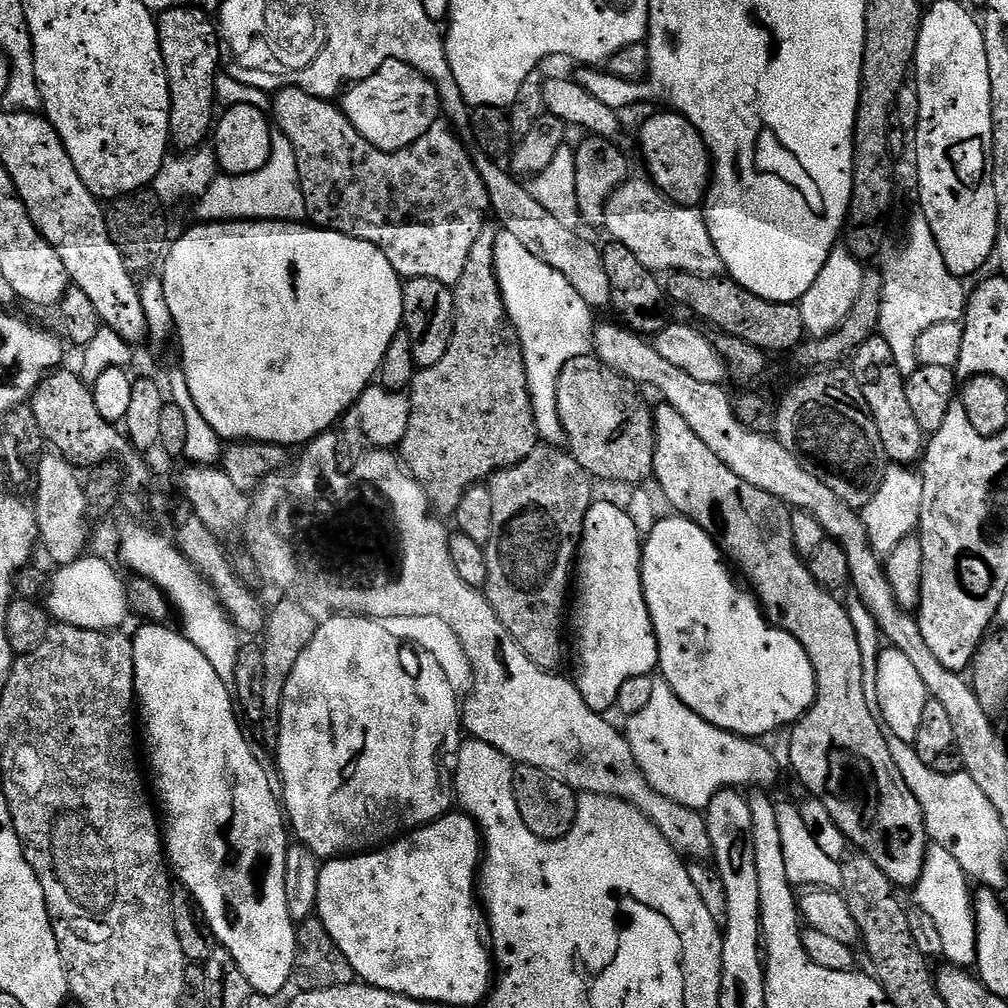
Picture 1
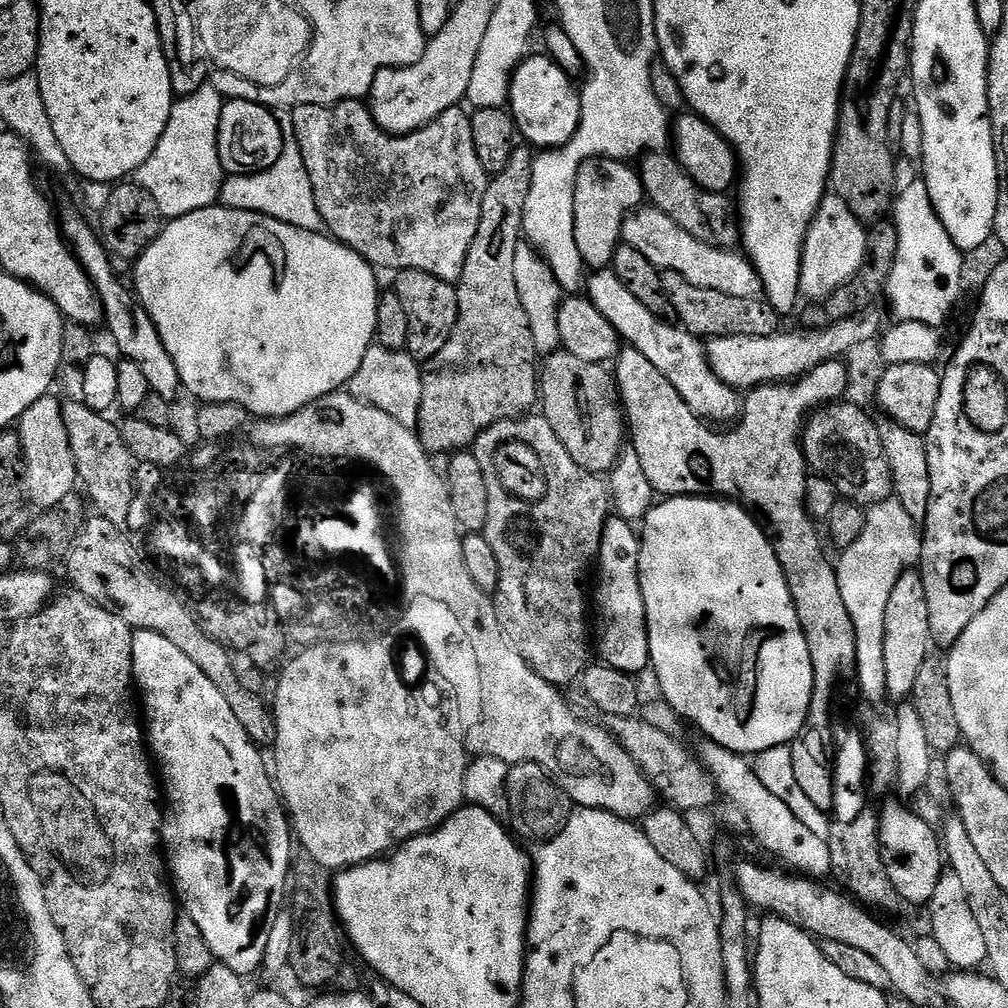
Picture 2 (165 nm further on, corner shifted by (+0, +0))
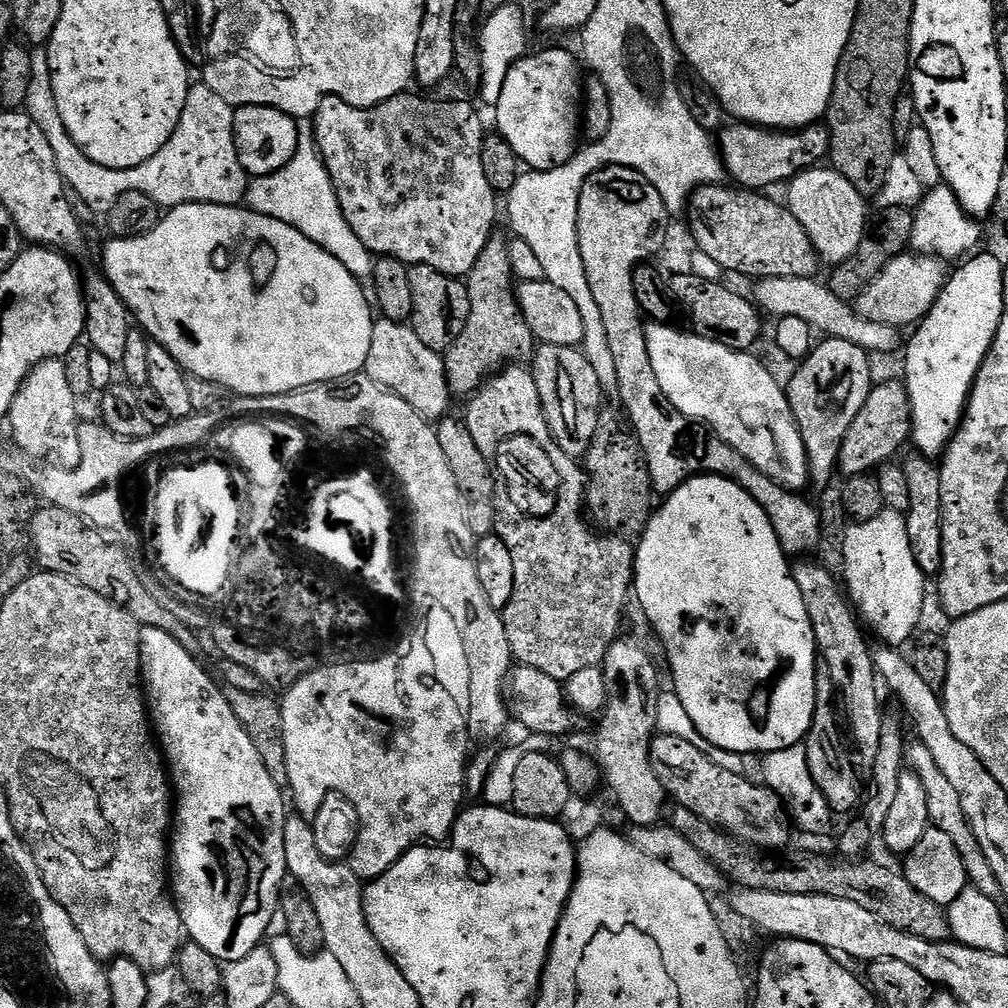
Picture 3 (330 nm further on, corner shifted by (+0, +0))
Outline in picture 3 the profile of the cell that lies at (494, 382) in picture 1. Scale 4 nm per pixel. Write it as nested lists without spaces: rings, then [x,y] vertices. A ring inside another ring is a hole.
[[[494,234],[488,239],[482,254],[478,254],[478,262],[468,271],[466,283],[470,294],[470,318],[466,318],[462,334],[458,334],[456,341],[443,353],[448,391],[453,397],[463,398],[471,397],[501,368],[531,361],[534,355],[534,337],[520,309],[505,237]]]

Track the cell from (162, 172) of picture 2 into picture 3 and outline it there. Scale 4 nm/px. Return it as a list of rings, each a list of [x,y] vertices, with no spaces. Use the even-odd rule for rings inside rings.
[[[46,58],[32,61],[32,81],[26,111],[34,122],[38,122],[42,134],[46,134],[50,141],[54,162],[58,162],[58,174],[64,179],[71,195],[77,201],[80,199],[92,212],[107,214],[112,201],[127,192],[146,194],[164,210],[183,204],[217,204],[235,208],[245,203],[250,177],[242,162],[238,162],[238,150],[234,150],[234,110],[203,82],[193,83],[189,87],[182,118],[170,142],[166,142],[166,146],[162,146],[154,158],[130,170],[98,166],[98,162],[90,162],[90,158],[78,150],[78,142],[70,138],[62,122],[62,114],[58,114],[52,71]]]

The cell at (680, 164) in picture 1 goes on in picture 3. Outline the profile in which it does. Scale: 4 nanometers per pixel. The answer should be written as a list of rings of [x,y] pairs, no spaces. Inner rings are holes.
[[[732,122],[718,133],[718,151],[727,179],[733,185],[749,190],[772,190],[768,188],[790,182],[800,172],[827,161],[829,150],[830,134],[820,122],[799,130],[773,130],[758,124]]]

